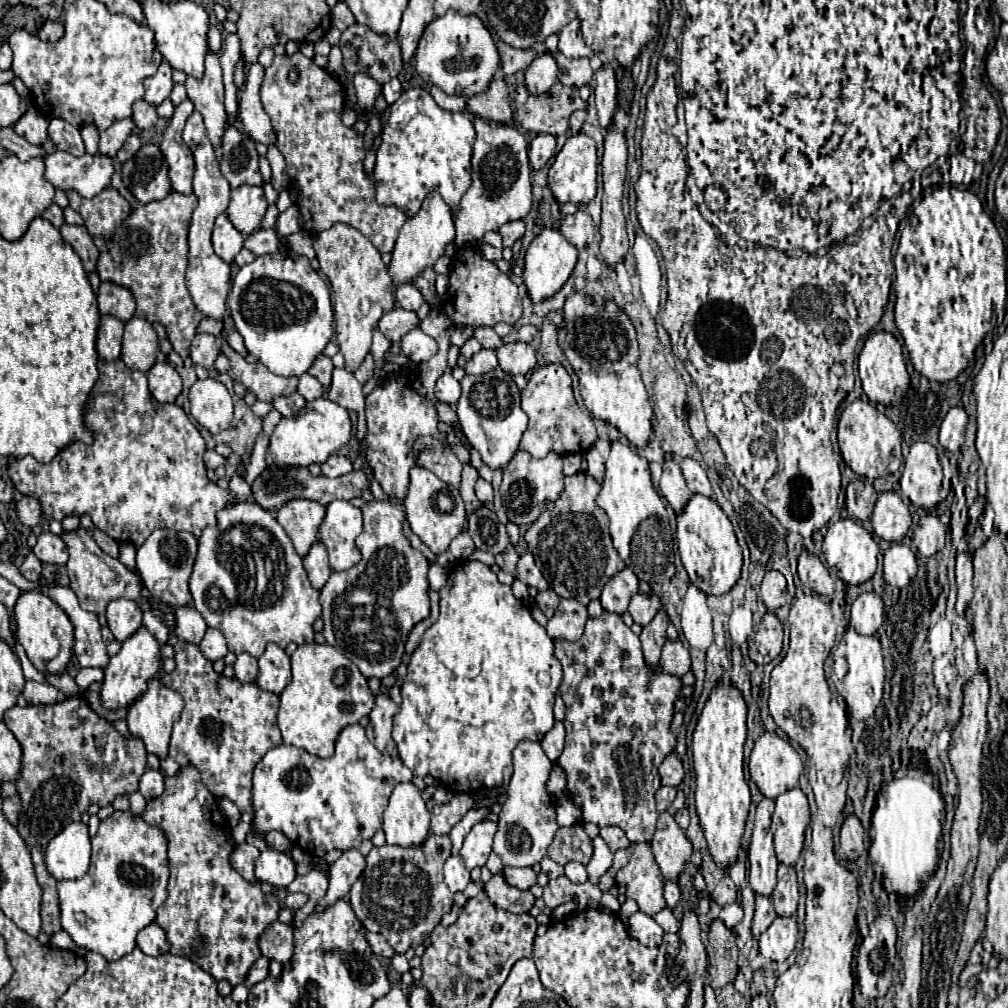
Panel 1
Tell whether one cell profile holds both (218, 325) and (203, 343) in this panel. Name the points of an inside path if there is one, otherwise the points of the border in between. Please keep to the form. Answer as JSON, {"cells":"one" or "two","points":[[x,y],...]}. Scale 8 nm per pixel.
{"cells":"two","points":[[197,333],[213,334],[214,336],[217,336],[219,339]]}

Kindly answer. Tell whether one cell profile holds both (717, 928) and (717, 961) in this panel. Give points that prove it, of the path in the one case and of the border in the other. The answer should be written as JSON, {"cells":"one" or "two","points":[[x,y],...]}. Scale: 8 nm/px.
{"cells":"one","points":[[719,945]]}

